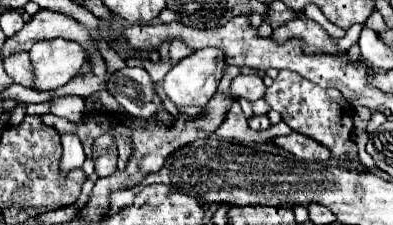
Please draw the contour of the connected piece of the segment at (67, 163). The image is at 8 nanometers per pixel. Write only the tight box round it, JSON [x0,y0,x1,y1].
[59,134,87,174]

